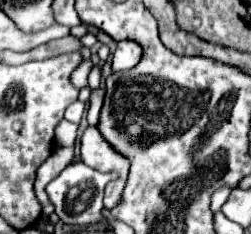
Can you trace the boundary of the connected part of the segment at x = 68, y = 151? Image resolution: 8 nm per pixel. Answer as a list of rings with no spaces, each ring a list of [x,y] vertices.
[[[58,148],[40,168],[38,168],[38,174],[36,174],[36,196],[38,196],[38,202],[42,204],[42,212],[44,216],[50,216],[54,212],[54,206],[52,202],[48,200],[46,196],[46,184],[52,182],[66,166],[68,162],[72,160],[74,156],[74,148]]]

